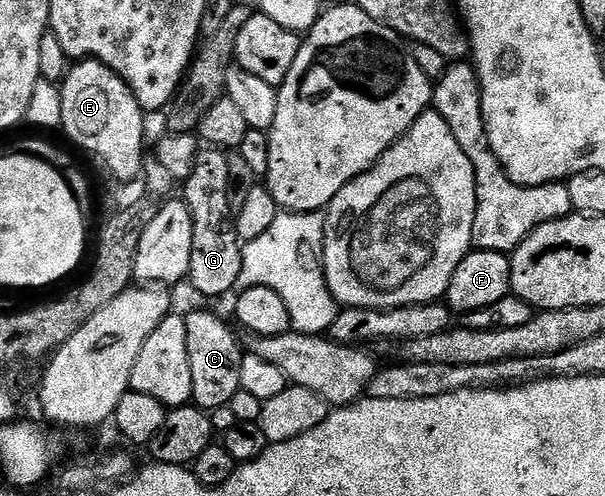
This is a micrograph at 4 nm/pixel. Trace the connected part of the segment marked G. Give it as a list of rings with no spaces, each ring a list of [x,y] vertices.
[[[205,149],[197,156],[195,165],[191,169],[191,177],[183,180],[183,198],[191,209],[191,217],[195,225],[195,241],[191,245],[191,265],[189,266],[188,282],[193,282],[193,287],[201,295],[209,299],[217,299],[229,290],[234,290],[239,281],[241,272],[241,248],[243,246],[237,237],[234,216],[230,214],[227,203],[227,163],[228,157],[224,150]]]

